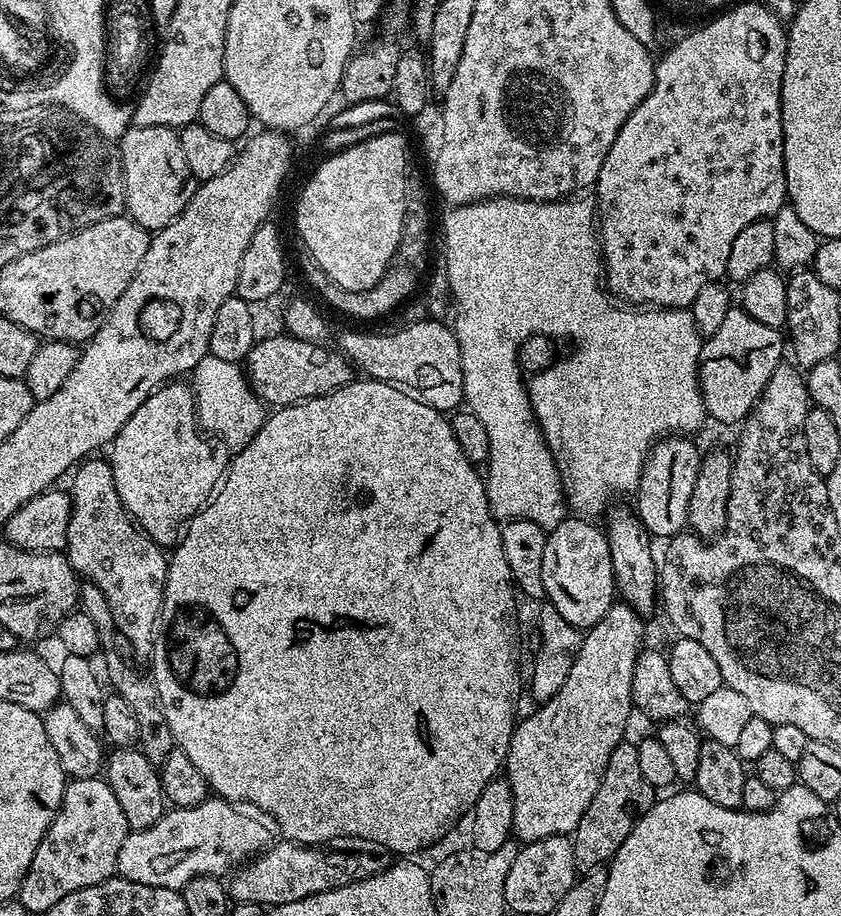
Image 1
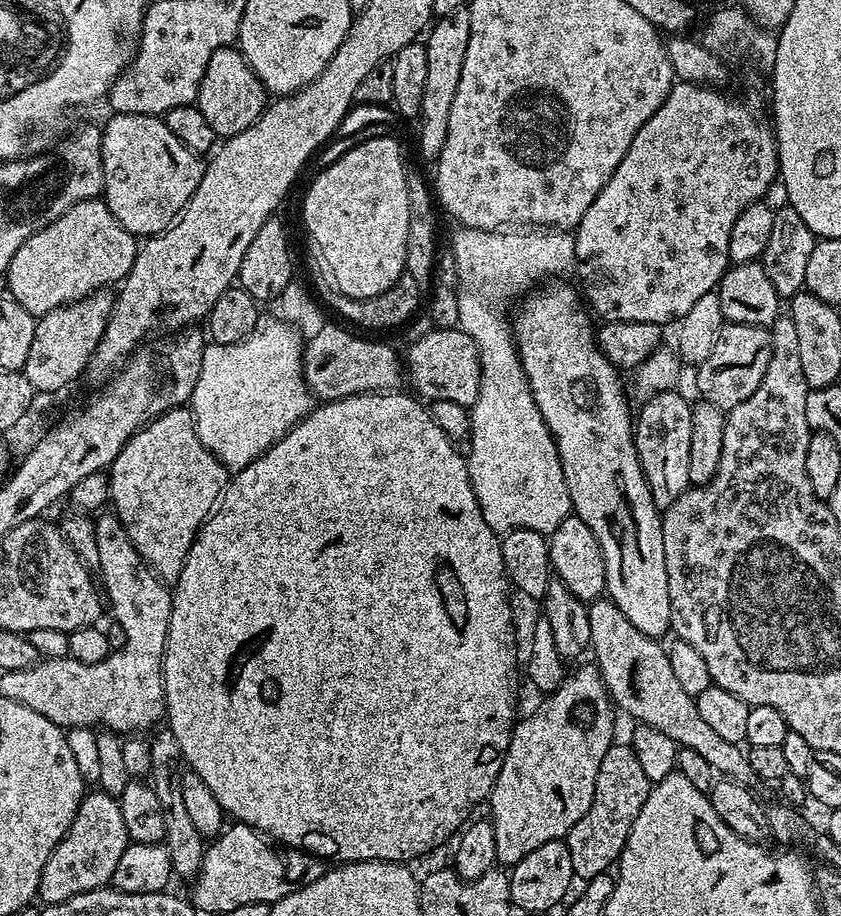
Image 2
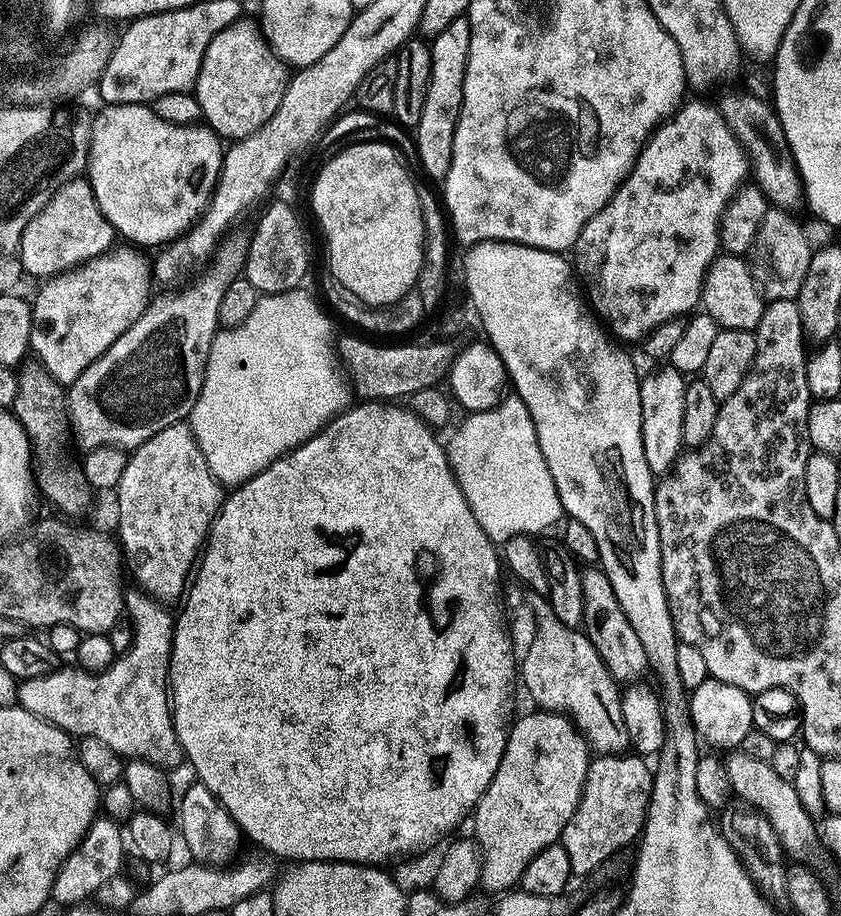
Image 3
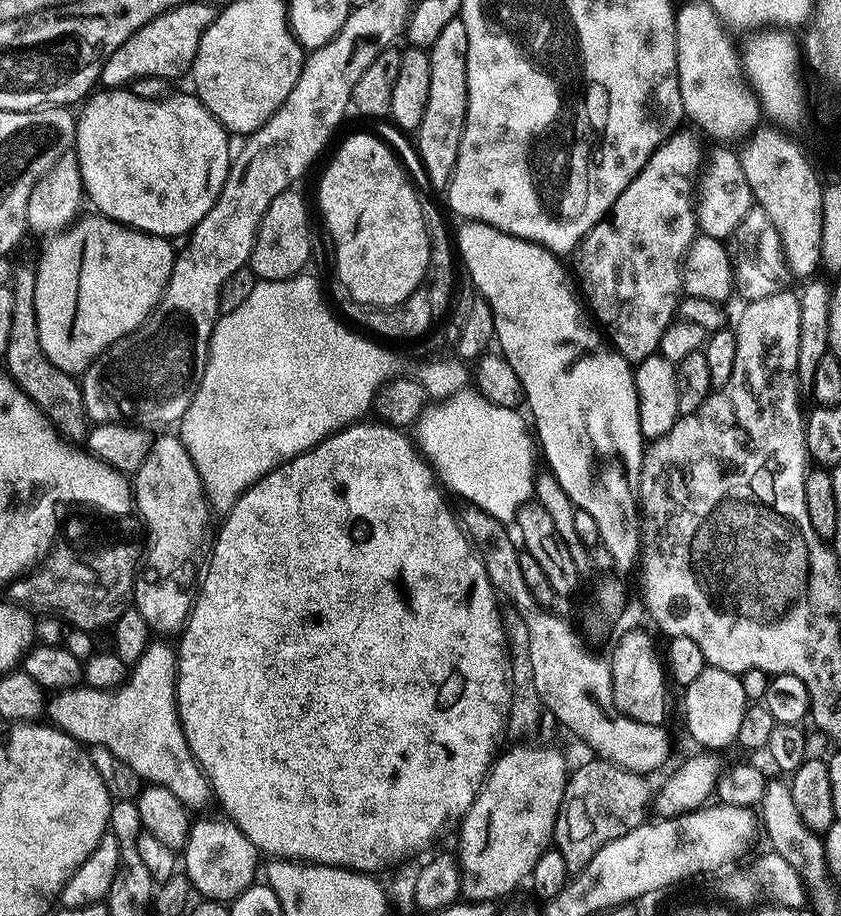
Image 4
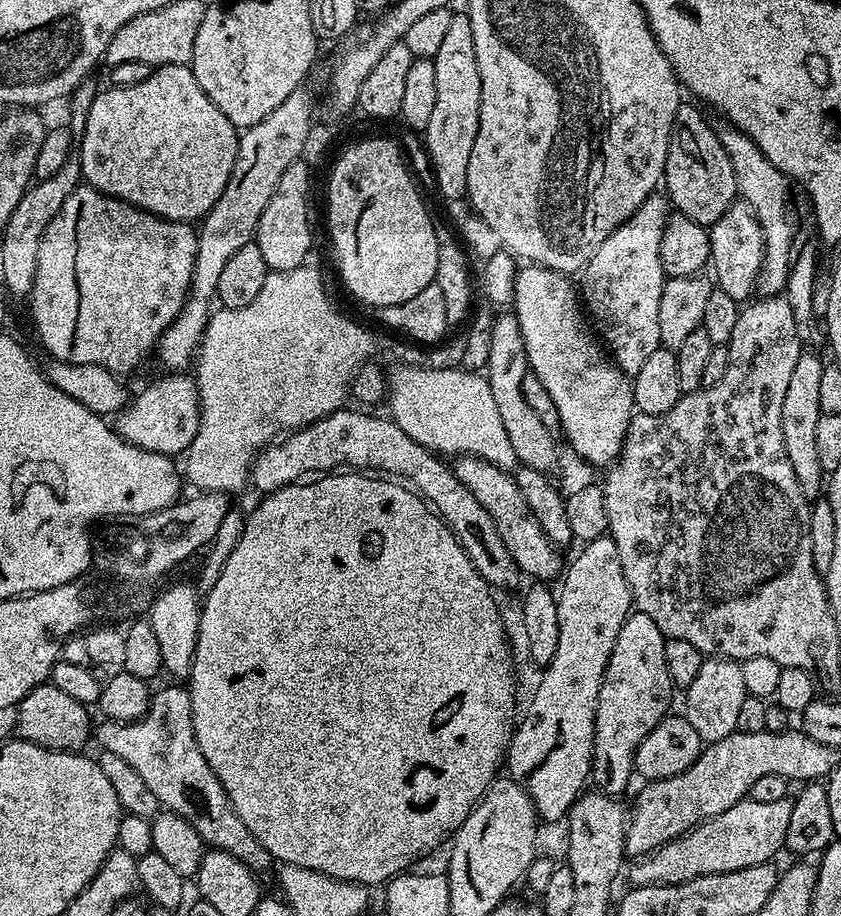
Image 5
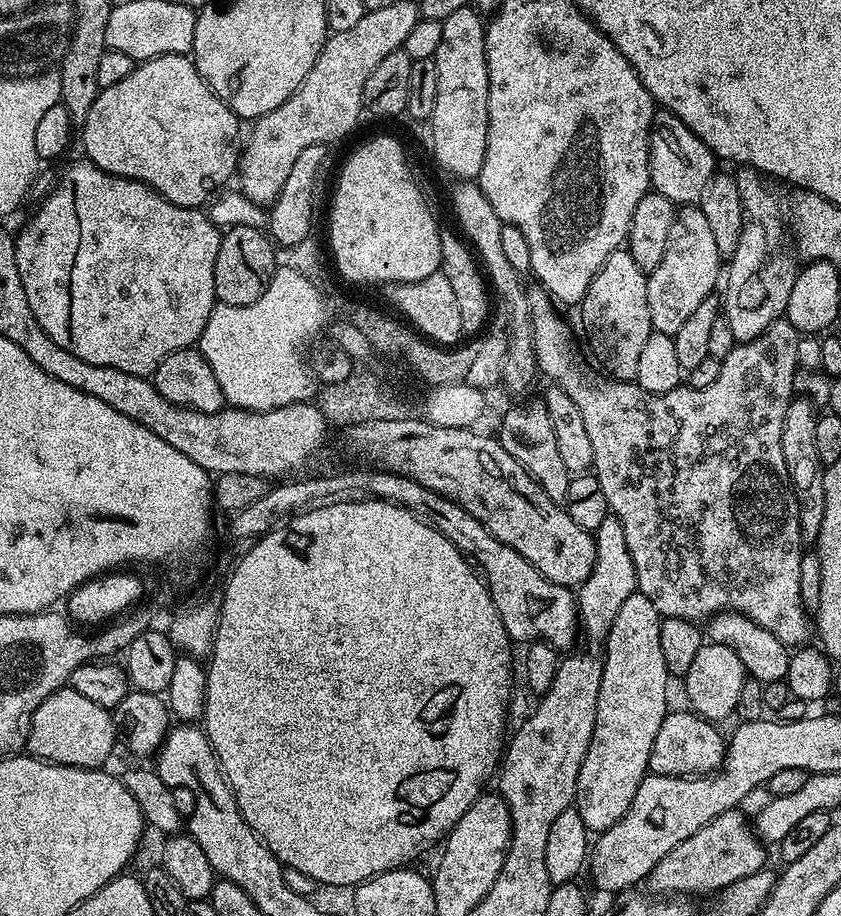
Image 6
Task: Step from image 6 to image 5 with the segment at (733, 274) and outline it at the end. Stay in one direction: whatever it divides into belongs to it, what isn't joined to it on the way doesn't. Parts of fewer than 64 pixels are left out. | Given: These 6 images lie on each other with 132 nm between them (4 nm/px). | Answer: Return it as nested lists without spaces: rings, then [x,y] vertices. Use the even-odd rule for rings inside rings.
[[[724,126],[719,129],[718,135],[722,142],[722,150],[726,150],[726,158],[730,158],[730,166],[734,166],[734,182],[739,199],[744,200],[752,207],[760,223],[762,238],[764,239],[764,253],[760,259],[760,273],[756,279],[756,292],[761,297],[778,296],[785,291],[787,276],[791,272],[796,242],[796,212],[792,209],[792,188],[788,177],[782,174],[754,146],[754,142],[744,132],[737,128]]]

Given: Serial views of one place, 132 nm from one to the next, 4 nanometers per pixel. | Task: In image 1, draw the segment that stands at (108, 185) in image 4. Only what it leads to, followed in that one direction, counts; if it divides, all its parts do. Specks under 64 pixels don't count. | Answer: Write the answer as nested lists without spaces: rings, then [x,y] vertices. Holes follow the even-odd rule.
[[[130,126],[120,138],[120,162],[126,186],[125,209],[133,223],[147,230],[165,228],[190,202],[194,181],[182,154],[177,129]]]

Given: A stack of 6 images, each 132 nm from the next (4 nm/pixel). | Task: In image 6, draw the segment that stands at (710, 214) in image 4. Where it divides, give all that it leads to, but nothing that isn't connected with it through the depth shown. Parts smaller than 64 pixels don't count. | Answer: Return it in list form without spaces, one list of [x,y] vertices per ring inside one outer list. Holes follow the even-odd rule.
[[[667,110],[657,111],[652,119],[652,133],[648,143],[650,154],[651,187],[658,194],[670,198],[670,202],[677,206],[699,205],[703,192],[707,190],[712,177],[718,172],[718,157],[678,118]]]

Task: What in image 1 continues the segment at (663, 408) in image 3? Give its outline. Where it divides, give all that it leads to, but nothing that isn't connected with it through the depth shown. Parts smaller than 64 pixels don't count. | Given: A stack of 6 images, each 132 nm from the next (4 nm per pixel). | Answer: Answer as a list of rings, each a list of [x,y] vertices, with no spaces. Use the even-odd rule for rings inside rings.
[[[669,434],[653,444],[652,451],[648,453],[648,458],[644,462],[644,469],[640,475],[640,487],[634,493],[634,499],[636,499],[634,512],[639,516],[649,537],[671,538],[685,531],[690,510],[690,496],[694,494],[694,482],[698,482],[698,470],[702,459],[701,449],[696,449],[696,444],[692,440],[695,439],[684,434]]]

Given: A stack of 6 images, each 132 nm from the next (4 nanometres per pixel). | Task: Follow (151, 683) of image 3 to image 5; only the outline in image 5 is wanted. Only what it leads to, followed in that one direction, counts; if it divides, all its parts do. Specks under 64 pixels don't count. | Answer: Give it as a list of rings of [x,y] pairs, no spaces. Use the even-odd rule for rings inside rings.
[[[172,682],[169,688],[153,691],[152,700],[148,703],[148,713],[141,720],[104,720],[94,728],[94,740],[97,740],[103,751],[118,754],[134,770],[142,782],[158,798],[158,802],[167,811],[178,814],[198,830],[209,849],[220,848],[224,852],[234,854],[234,858],[242,861],[247,868],[260,874],[270,857],[262,842],[246,830],[246,822],[238,818],[232,809],[222,782],[210,770],[210,762],[202,758],[202,750],[198,750],[198,742],[194,738],[192,725],[192,707],[187,687]]]

